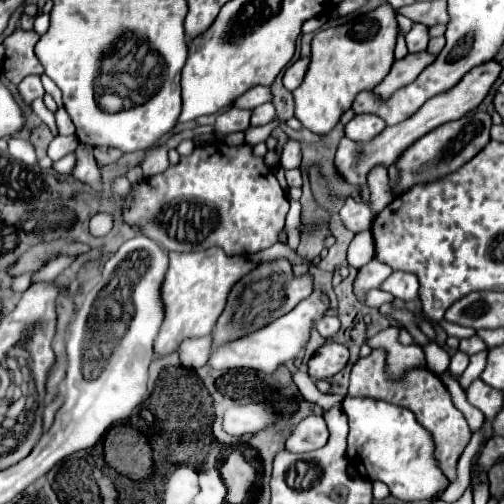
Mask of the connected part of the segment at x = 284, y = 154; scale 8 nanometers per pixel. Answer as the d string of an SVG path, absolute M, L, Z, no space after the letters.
M295 139L287 141L287 145L281 151L281 167L283 169L299 169L301 165L301 149Z

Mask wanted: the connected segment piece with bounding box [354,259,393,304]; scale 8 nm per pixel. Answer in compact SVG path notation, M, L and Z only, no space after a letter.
M373 259L367 265L363 265L359 269L359 277L356 277L354 281L354 293L359 301L364 304L366 291L377 289L391 273L393 273L393 269L387 263L381 263L377 259Z

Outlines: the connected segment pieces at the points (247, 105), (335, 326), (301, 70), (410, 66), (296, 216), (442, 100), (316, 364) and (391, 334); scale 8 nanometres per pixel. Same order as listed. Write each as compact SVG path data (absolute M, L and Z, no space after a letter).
M251 87L249 91L245 91L235 101L235 107L239 107L239 109L255 109L255 107L263 105L265 101L271 101L271 89L269 87Z
M327 315L327 317L321 317L319 323L315 325L315 329L321 333L321 337L329 339L331 335L335 335L339 331L339 319L333 317L333 315Z
M301 57L299 61L295 61L295 63L285 71L285 75L283 75L283 85L285 85L289 91L295 91L295 89L301 85L301 81L303 81L303 77L305 77L305 73L307 73L307 67L309 67L309 57Z
M429 51L409 53L405 59L393 63L389 75L387 75L373 91L375 91L381 99L391 97L393 91L397 91L399 87L409 85L411 81L415 81L417 75L419 75L427 65L431 65L435 59L437 59L437 55L433 55L433 53L429 53Z
M290 200L290 209L286 216L285 228L287 229L289 248L296 252L300 243L300 234L298 227L301 224L301 204L299 201Z
M491 59L485 61L477 67L473 67L455 87L451 87L445 93L439 93L437 97L431 97L415 115L411 115L409 119L405 119L403 123L395 125L395 127L387 127L379 137L375 137L371 143L355 143L347 137L339 139L339 147L337 147L337 155L335 155L335 165L339 169L339 173L351 183L351 185L365 185L367 183L367 173L371 167L375 165L387 165L391 167L395 163L395 159L399 157L399 151L403 151L403 147L409 147L411 143L415 143L415 139L419 139L421 135L425 135L427 131L433 131L435 127L447 123L447 121L455 121L459 117L463 117L465 113L473 111L489 93L489 89L493 87L493 83L499 79L501 73L501 63Z
M327 341L309 359L307 373L313 379L329 379L347 365L347 359L349 359L349 349L345 345Z
M385 329L377 333L375 337L369 337L365 341L371 349L385 349L387 353L387 377L393 381L399 381L405 377L411 369L425 367L425 353L419 345L401 345L397 341L397 331Z

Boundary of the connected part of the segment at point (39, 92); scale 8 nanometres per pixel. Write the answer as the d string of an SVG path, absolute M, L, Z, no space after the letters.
M37 75L25 77L25 79L17 85L17 89L19 89L19 95L21 95L21 99L23 99L25 105L31 105L37 97L43 97L43 95L45 95L45 89L43 89L41 79L39 79Z

